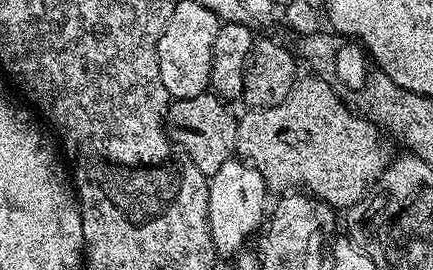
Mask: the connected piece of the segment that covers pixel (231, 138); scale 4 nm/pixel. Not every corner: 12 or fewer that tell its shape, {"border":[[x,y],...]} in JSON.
{"border":[[207,91],[166,109],[166,133],[207,178],[235,155],[238,122]]}

